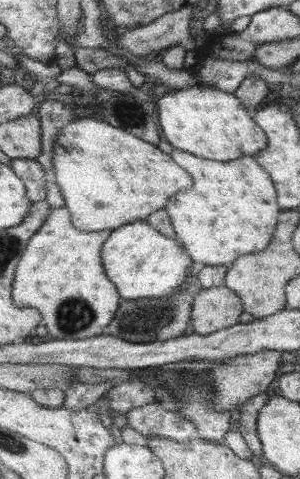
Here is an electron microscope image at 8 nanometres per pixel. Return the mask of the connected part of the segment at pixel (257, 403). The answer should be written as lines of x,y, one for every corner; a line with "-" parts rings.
265,391
260,395
250,397
249,402
240,411
239,419
240,432
248,442
250,449
254,452
254,456
259,463
265,463
265,455
263,452
263,443
260,440
258,432
258,418
261,409
269,402
271,397

